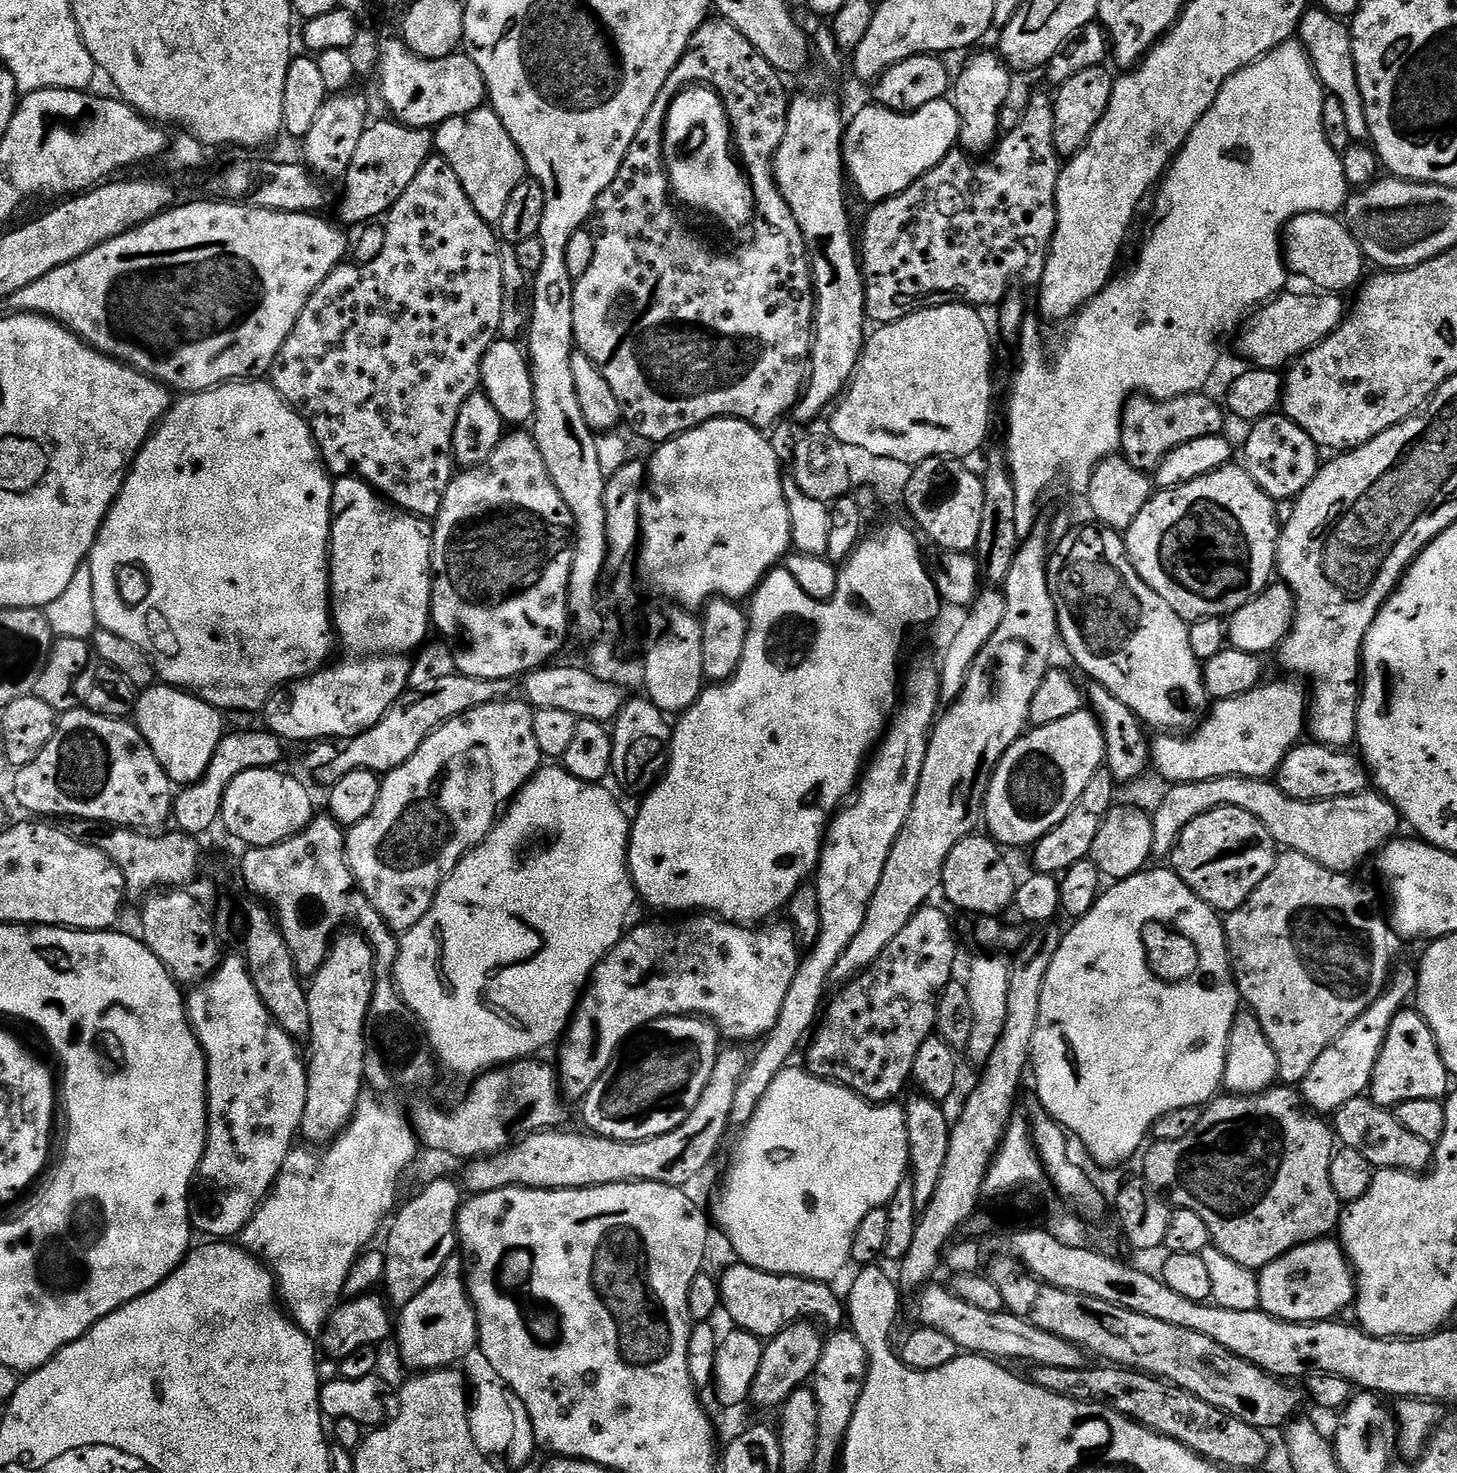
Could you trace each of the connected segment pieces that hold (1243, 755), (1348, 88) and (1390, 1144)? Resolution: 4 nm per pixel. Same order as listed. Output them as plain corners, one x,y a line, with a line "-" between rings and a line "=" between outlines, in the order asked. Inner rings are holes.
1291,679
1276,680
1273,684
1267,682
1261,683
1259,686
1250,689
1246,694
1235,696
1234,698
1226,698
1225,700
1215,701
1207,709
1206,715
1201,719
1200,723
1191,729
1187,734
1160,734
1157,740
1153,739
1150,744
1150,764
1162,779
1168,780
1169,785
1185,784
1186,782
1206,782
1210,778
1226,778
1227,776
1245,776
1246,778
1254,778
1255,780
1267,781
1278,770
1278,766
1282,762
1282,758
1286,758
1286,754
1297,744
1301,743
1302,737
1306,732
1306,696
1304,700
1304,692
=
1319,6
1309,7
1300,19
1298,39
1306,50
1308,60
1324,87
1328,96
1338,98
1342,102
1342,111
1346,117
1346,126
1350,130
1353,142
1368,140
1366,126
1366,106
1362,102
1362,90
1358,90
1358,74
1354,70
1354,54
1352,53
1352,33
1343,19
1331,16
=
1367,1095
1346,1102
1346,1106
1335,1112
1334,1135
1343,1147
1358,1150
1358,1154
1362,1154
1362,1158
1366,1158
1376,1170
1397,1168
1403,1172
1424,1174
1432,1162
1434,1145
1406,1130
1389,1109
1381,1108

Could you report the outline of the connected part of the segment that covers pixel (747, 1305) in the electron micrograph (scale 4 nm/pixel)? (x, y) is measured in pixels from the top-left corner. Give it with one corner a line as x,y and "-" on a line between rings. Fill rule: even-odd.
735,1262
724,1273
719,1273
720,1302
723,1315
733,1320
735,1327
761,1338
771,1338
791,1324
811,1322
824,1330
840,1330
846,1324
846,1304
836,1297
836,1292
827,1283
818,1280
804,1280
800,1276
775,1276
773,1272
763,1272
743,1262

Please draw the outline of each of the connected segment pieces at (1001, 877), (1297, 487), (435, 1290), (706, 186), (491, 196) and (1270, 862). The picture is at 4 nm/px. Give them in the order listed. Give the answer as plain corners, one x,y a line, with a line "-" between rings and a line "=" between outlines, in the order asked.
973,834
958,842
946,858
940,879
941,893
944,892
947,900
960,910
978,916
1001,915
1000,912
1013,905
1018,883
1001,852
1001,847
984,834
=
1283,414
1263,416
1249,428
1252,429
1244,440
1242,466
1271,500
1295,501
1297,496
1304,493
1306,486
1314,482
1322,463
1321,449
1317,448
1314,438
1302,430
1302,426
=
455,1255
444,1263
442,1270
438,1270
434,1282
430,1282
430,1286
426,1286
426,1290
422,1290
422,1294
418,1294
418,1298
410,1298
410,1302
399,1309
398,1323
394,1328
394,1340
400,1343
400,1356
404,1359
405,1366
413,1368
411,1370
413,1373
423,1374
448,1370
459,1365
456,1364
459,1360
464,1360
471,1352
477,1351
479,1339
480,1331
476,1321
476,1311
468,1298
464,1266
461,1257
=
703,85
689,86
676,96
664,124
663,156
669,187
679,203
707,210
730,230
746,228
753,223
752,187
743,167
738,163
731,140
731,124
715,89
=
485,106
470,114
462,114
442,122
434,132
435,151
448,163
450,170
458,174
458,182
462,182
462,190
466,190
466,198
470,198
470,206
478,210
478,214
487,224
499,225
502,210
506,210
506,202
510,194
526,178
524,159
510,134
506,134
506,126
502,126
502,118
=
1215,808
1190,822
1186,830
1180,832
1170,857
1170,867
1179,876
1181,882
1193,892
1202,902
1206,902
1218,914
1227,914
1238,910
1254,890
1258,890
1258,882
1270,874
1276,865
1278,845
1272,835
1246,810
1237,808

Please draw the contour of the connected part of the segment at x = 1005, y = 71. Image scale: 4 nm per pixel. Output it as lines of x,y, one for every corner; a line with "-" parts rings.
995,51
979,52
972,54
977,56
970,57
957,76
955,73
954,83
950,88
950,99
960,123
959,147
976,158
991,153
998,143
1002,132
1000,111
1012,92
1013,76
1008,65

